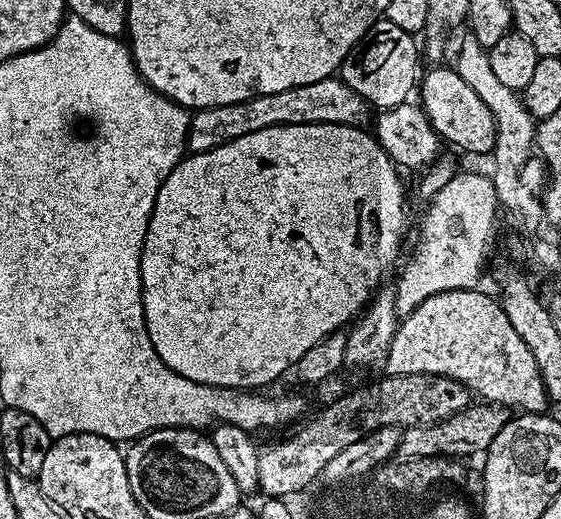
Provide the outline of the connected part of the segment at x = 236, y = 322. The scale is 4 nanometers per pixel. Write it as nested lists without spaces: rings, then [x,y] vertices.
[[[343,124],[272,126],[239,136],[239,140],[231,140],[214,150],[182,157],[159,188],[141,253],[141,303],[145,327],[159,360],[163,360],[167,368],[179,372],[179,376],[187,376],[187,380],[232,390],[257,392],[265,388],[261,386],[271,385],[280,374],[288,375],[303,352],[315,348],[315,344],[327,335],[348,327],[377,293],[383,282],[381,277],[393,265],[398,265],[397,253],[405,238],[405,190],[401,187],[400,176],[398,166],[389,159],[387,152],[383,152],[368,129]]]

